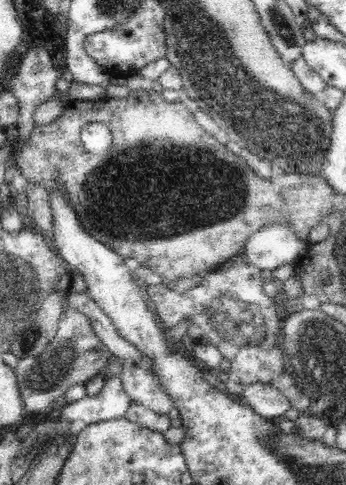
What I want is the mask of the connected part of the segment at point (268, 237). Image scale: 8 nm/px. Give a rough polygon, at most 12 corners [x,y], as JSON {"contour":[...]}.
{"contour":[[287,222],[249,237],[244,252],[261,271],[292,265],[307,244]]}

